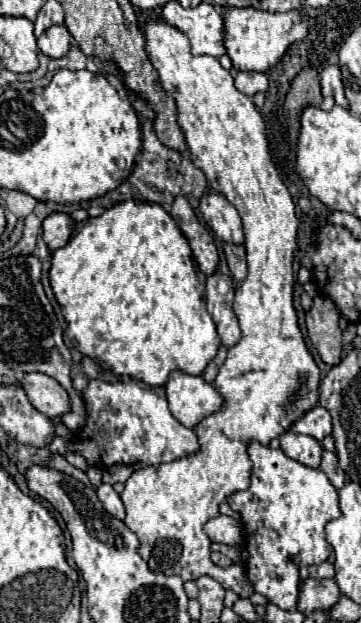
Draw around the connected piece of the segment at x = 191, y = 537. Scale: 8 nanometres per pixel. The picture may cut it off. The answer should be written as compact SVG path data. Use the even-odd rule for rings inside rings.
M149 20L141 26L141 34L145 38L145 50L159 72L159 80L163 90L175 100L177 106L177 122L181 132L185 134L185 142L189 146L189 154L195 160L193 164L203 170L211 188L223 194L241 214L243 230L245 230L245 248L247 248L247 278L235 290L233 312L239 318L241 340L229 348L227 360L219 368L215 378L215 388L225 398L225 408L203 418L195 426L195 434L201 444L199 454L191 454L187 458L147 466L135 470L131 478L125 482L125 490L121 492L121 500L125 504L125 526L133 530L139 538L137 552L147 562L149 570L169 576L181 576L183 580L197 580L199 576L215 578L225 590L233 590L241 598L253 594L247 572L241 564L235 568L219 568L209 558L209 536L203 530L203 524L219 514L219 504L227 500L237 490L245 490L249 486L251 460L247 456L247 442L257 440L261 444L269 444L271 438L281 436L289 430L289 426L301 418L307 410L317 406L319 394L319 376L313 356L309 354L293 308L293 252L297 248L297 216L291 194L283 184L275 164L269 156L269 144L265 136L263 118L257 112L253 100L247 94L241 94L231 74L219 64L213 56L193 56L189 50L189 38L179 32L175 26L169 26L163 20Z

